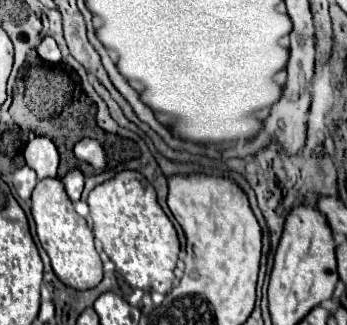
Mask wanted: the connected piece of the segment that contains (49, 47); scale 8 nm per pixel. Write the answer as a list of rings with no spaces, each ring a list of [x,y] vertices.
[[[46,36],[36,50],[38,50],[40,58],[46,60],[46,62],[50,62],[50,64],[58,64],[60,62],[60,48],[56,46],[52,36]]]

